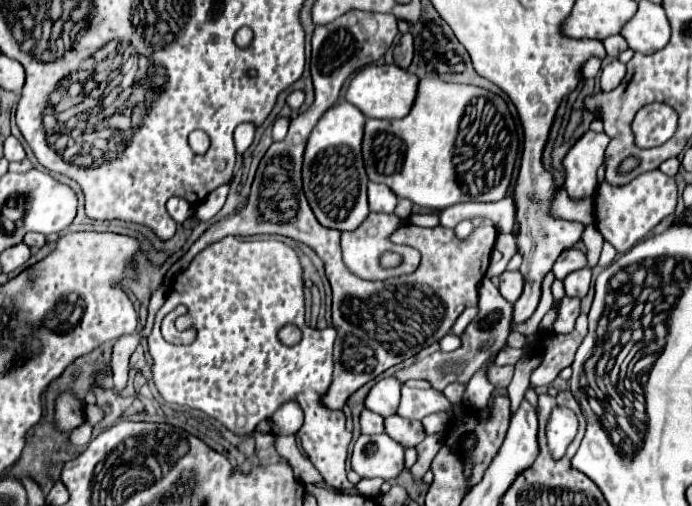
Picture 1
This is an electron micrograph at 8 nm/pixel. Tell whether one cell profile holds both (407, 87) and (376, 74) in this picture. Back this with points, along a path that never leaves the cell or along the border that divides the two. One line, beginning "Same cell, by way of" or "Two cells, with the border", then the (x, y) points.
Same cell, by way of (384, 93)

